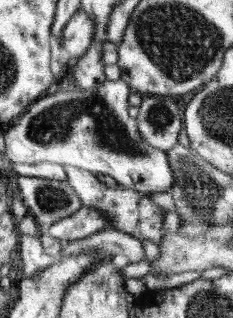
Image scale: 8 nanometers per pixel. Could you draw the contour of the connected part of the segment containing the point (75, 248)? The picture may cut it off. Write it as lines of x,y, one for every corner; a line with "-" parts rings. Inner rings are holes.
108,228
84,239
68,242
61,251
62,256
75,256
82,252
98,250
116,258
118,266
138,263
144,257
141,241
125,231

